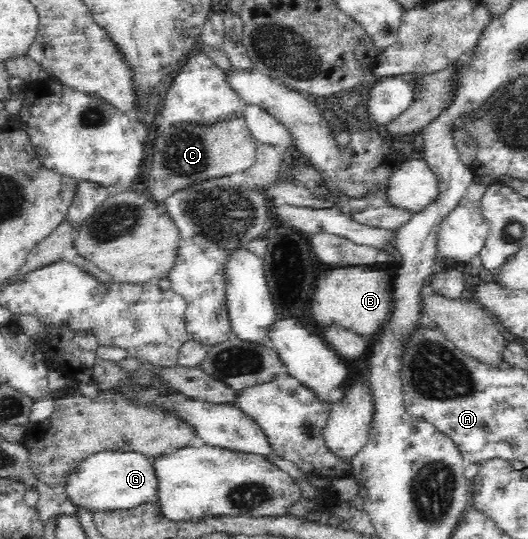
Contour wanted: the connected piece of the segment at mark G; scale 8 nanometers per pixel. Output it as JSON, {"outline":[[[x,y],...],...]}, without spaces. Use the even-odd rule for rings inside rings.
{"outline":[[[106,449],[97,453],[89,454],[83,459],[75,471],[69,475],[67,484],[63,489],[72,502],[83,504],[93,509],[129,509],[138,505],[146,504],[159,495],[159,476],[155,468],[156,457],[139,452],[135,449]]]}

